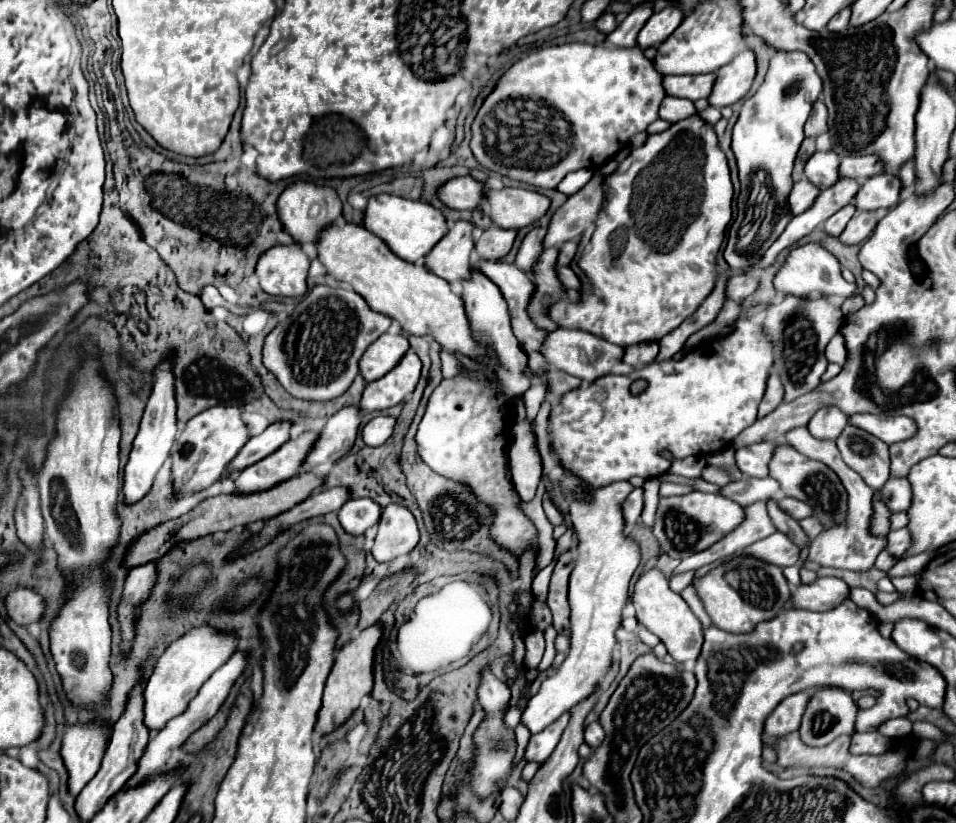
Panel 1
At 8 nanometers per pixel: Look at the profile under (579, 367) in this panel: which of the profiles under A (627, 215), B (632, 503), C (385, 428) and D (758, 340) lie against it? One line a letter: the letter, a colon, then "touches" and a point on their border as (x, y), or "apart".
A: touches (594, 334)
B: apart
C: apart
D: touches (597, 379)

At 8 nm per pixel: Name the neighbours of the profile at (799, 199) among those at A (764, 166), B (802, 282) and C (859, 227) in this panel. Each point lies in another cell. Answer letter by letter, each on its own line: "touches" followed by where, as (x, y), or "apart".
A: touches (786, 200)
B: apart
C: apart

